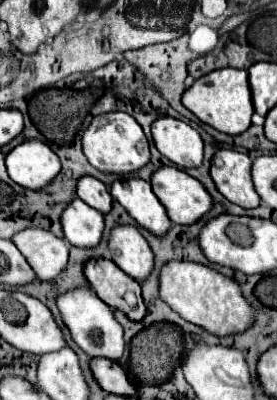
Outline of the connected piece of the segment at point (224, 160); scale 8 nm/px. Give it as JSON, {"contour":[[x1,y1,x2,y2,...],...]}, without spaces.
{"contour":[[221,149,213,155,211,161,211,179,215,181,217,191,231,203,251,209,259,207,259,195,253,189,251,181,251,159,245,153]]}

